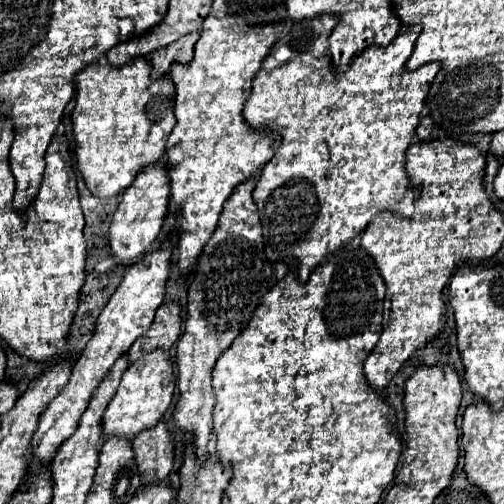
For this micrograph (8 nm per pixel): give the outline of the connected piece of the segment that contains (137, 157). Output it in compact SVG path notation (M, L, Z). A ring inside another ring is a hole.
M148 57L132 59L122 67L110 67L110 63L100 65L92 63L92 67L84 67L76 75L76 107L72 111L74 123L74 139L76 139L76 163L82 173L88 189L100 197L108 199L120 195L136 177L136 173L152 161L158 161L164 155L166 139L174 129L174 83L164 75L158 81L150 77L152 63Z

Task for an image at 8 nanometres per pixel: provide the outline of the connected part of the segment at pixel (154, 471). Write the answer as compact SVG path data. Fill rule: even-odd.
M164 421L158 423L158 427L142 431L142 435L134 439L134 451L144 485L170 475L174 465L174 441Z

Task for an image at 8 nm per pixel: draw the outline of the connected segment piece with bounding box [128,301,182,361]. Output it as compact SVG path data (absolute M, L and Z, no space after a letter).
M178 301L162 303L162 307L156 311L150 331L146 331L146 335L140 335L138 343L134 343L134 347L130 347L128 359L136 361L154 349L168 351L178 341L178 337L182 333L180 327L182 327L180 303Z

